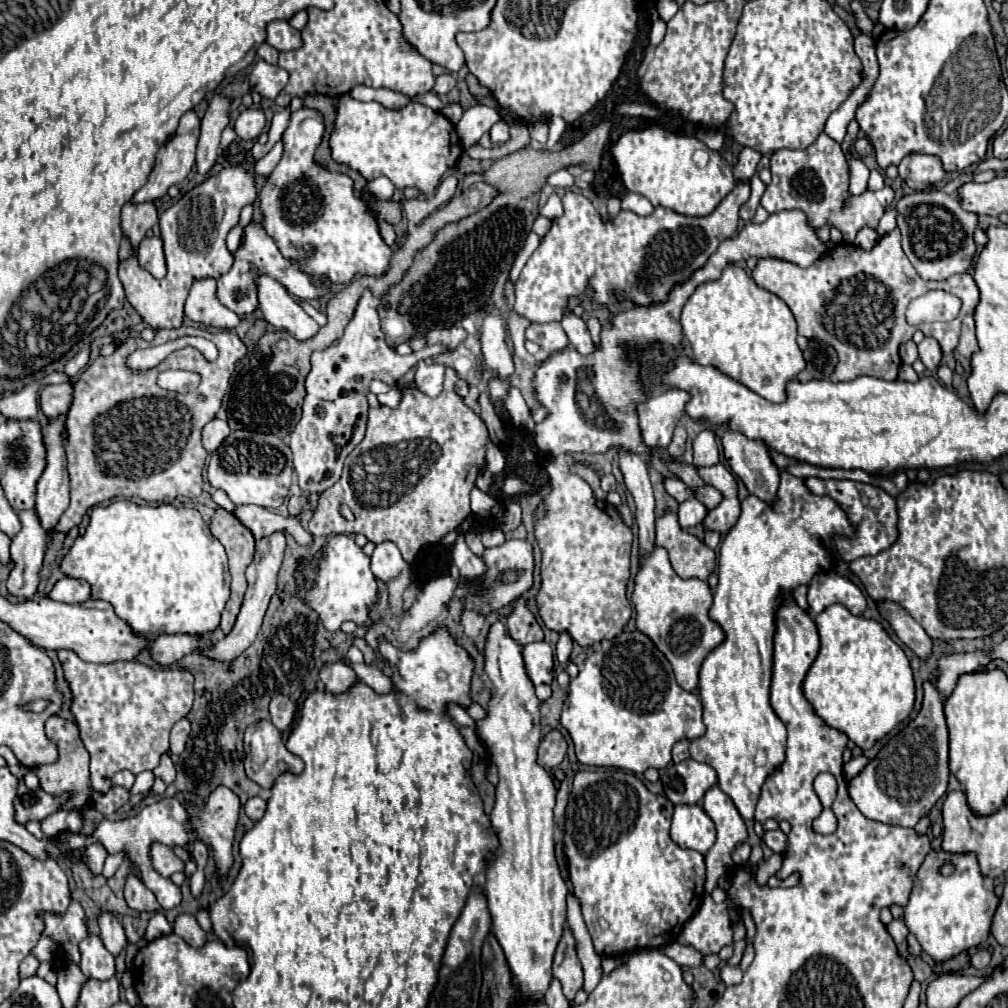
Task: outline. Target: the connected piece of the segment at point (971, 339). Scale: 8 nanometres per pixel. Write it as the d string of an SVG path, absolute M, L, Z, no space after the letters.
M967 315L967 317L963 319L961 339L959 339L957 351L959 351L963 357L971 357L973 353L979 351L979 345L977 345L977 339L975 339L975 321L973 321L971 315Z

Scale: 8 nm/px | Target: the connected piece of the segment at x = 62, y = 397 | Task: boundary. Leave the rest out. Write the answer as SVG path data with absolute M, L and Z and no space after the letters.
M69 383L61 385L47 385L43 387L43 413L57 415L57 411L69 411L73 387Z

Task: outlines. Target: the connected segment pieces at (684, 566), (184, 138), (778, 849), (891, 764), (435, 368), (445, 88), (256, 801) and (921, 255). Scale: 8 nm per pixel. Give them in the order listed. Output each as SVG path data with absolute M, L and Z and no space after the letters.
M663 513L657 519L657 543L669 551L671 565L681 579L707 579L715 569L715 551L695 535L681 529L677 513Z
M189 111L189 113L185 113L185 115L181 117L177 133L159 149L157 159L155 159L155 167L153 167L153 171L151 171L147 183L133 195L131 203L157 201L159 197L163 197L163 195L167 193L167 189L169 189L171 185L183 181L183 179L189 175L189 171L191 171L193 165L195 165L195 147L197 147L197 139L199 139L199 125L201 125L201 121L199 121L199 117L197 117L193 111Z
M777 829L777 831L765 831L763 841L765 841L767 847L771 847L779 855L785 853L785 849L787 849L787 835L781 829Z
M925 683L923 707L903 731L889 739L879 755L849 781L849 795L859 811L873 821L899 827L915 827L925 817L935 801L945 795L949 779L949 731L943 715L943 699L933 687Z
M419 361L415 371L415 387L419 391L423 391L429 397L437 397L441 393L443 379L445 379L445 365L439 363L427 365L425 361Z
M443 73L443 75L435 77L435 85L433 85L431 93L435 93L435 95L445 95L445 93L449 93L455 85L457 85L455 75L451 75L451 73Z
M251 797L251 799L245 803L245 815L247 815L251 821L259 821L263 813L265 813L265 799L261 799L261 797Z
M931 189L907 195L897 201L895 207L899 211L897 227L903 235L903 251L923 279L943 281L955 273L967 273L973 269L973 257L977 255L973 233L979 217L961 209L957 197L951 197L939 189Z

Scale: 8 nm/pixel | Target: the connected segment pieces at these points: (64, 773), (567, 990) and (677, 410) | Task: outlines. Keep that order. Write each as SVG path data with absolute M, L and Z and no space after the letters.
M51 717L45 723L45 731L49 735L49 739L53 739L59 747L59 761L53 765L45 765L45 767L35 769L35 775L41 781L41 789L47 791L49 795L55 795L55 797L59 797L63 793L71 793L71 797L77 799L77 803L63 805L61 809L83 813L91 801L91 781L89 781L89 751L85 749L83 741L81 741L79 727L71 721L65 721L63 717Z
M567 925L563 929L563 937L561 937L561 941L557 945L557 951L555 951L553 977L561 983L563 995L569 1001L573 1001L575 993L583 985L583 969L581 969L581 963L579 963L579 957L577 957L575 937L573 937L573 933Z
M665 391L663 395L649 397L635 405L639 429L649 455L657 449L667 449L675 423L683 417L683 407L689 401L685 391Z

